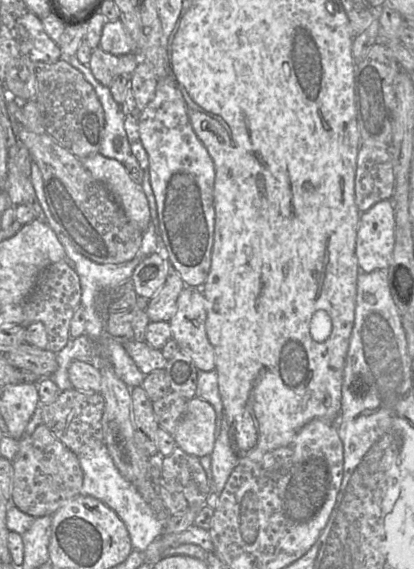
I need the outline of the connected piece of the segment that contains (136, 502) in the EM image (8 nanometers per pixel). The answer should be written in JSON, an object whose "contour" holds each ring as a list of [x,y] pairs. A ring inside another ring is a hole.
{"contour":[[[105,443],[99,444],[91,452],[78,457],[83,471],[80,495],[94,497],[115,511],[128,530],[133,549],[145,552],[150,543],[162,534],[164,523],[157,518],[133,484],[118,471]]]}

